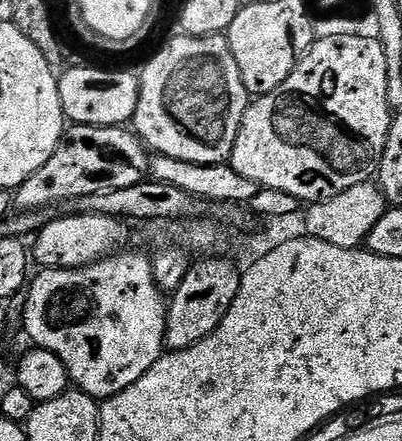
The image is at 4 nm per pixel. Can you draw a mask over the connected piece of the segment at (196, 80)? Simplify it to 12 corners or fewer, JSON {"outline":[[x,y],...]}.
{"outline":[[226,34],[171,38],[139,74],[148,151],[227,162],[249,105]]}

